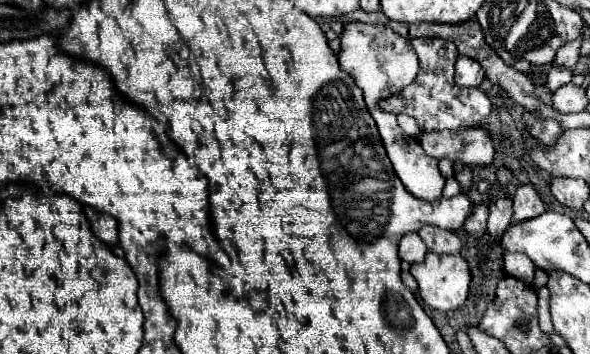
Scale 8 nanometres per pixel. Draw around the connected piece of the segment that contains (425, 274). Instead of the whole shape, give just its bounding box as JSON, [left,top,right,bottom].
[410,253,470,311]

